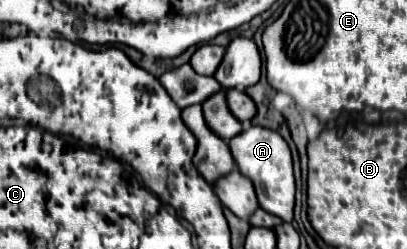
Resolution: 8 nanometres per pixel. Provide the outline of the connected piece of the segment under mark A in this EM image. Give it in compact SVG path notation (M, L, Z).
M251 126L249 130L243 130L229 142L231 154L241 170L241 174L249 176L255 184L259 206L275 216L279 216L283 222L293 220L293 206L295 206L295 178L293 178L293 162L291 162L291 150L287 142L269 128L263 126Z

